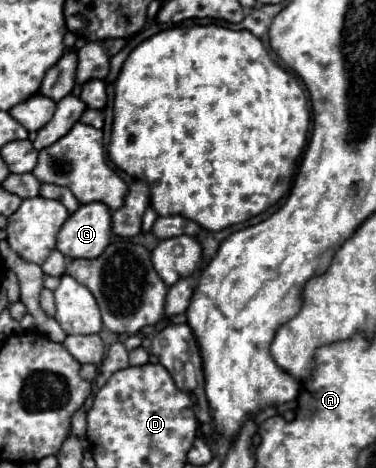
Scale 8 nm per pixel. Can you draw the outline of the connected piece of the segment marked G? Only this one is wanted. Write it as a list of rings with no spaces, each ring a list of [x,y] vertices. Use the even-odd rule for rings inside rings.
[[[101,202],[79,206],[57,234],[57,250],[67,258],[97,258],[111,238],[111,210]]]

